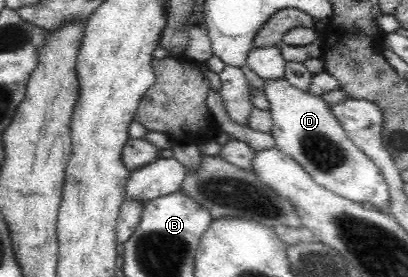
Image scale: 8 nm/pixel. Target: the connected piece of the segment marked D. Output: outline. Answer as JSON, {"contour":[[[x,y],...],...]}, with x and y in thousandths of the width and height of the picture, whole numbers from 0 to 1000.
{"contour":[[[706,289],[654,292],[652,347],[662,368],[669,455],[662,484],[681,538],[721,578],[770,653],[833,711],[885,736],[902,726],[929,765],[953,769],[953,668],[926,603],[848,487],[814,386],[792,350],[723,321]]]}

